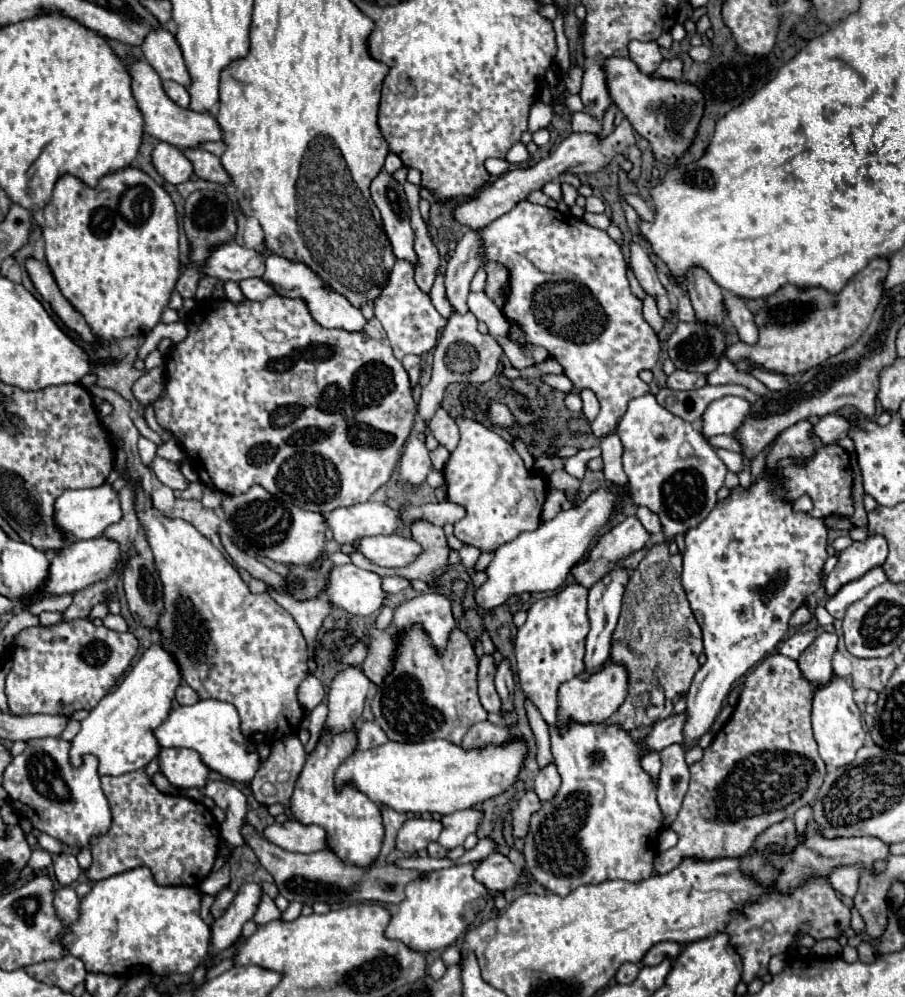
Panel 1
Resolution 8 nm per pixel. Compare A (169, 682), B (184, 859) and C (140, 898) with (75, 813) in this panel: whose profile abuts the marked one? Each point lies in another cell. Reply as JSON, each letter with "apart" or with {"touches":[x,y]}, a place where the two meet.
{"A":{"touches":[82,760]},"B":{"touches":[110,811]},"C":"apart"}

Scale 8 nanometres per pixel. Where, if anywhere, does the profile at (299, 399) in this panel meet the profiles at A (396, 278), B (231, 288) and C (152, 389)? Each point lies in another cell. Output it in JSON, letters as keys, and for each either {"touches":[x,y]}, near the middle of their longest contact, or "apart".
{"A":{"touches":[392,350]},"B":{"touches":[234,300]},"C":{"touches":[164,386]}}

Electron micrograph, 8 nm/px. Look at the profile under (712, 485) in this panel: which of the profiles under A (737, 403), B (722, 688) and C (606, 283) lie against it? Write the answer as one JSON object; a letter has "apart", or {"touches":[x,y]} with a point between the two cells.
{"A":{"touches":[702,432]},"B":{"touches":[703,519]},"C":{"touches":[629,401]}}

